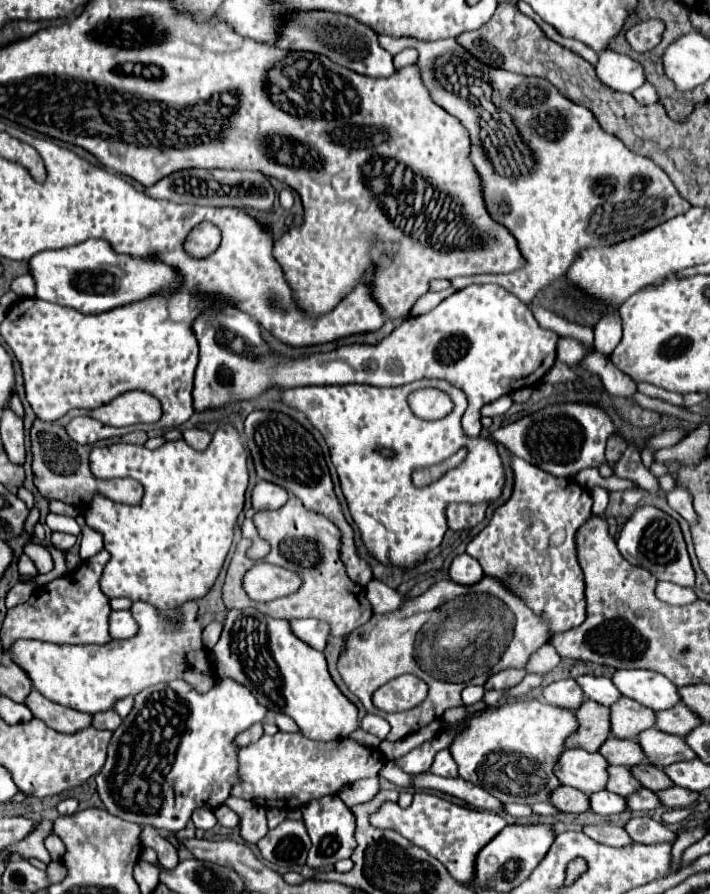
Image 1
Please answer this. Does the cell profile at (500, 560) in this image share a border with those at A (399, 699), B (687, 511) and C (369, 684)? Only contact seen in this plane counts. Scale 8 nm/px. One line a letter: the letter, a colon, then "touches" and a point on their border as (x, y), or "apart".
A: apart
B: apart
C: touches (523, 600)

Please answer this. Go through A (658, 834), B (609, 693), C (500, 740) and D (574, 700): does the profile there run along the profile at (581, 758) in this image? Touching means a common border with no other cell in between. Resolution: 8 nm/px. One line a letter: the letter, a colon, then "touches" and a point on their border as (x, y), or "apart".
A: apart
B: apart
C: touches (553, 767)
D: apart

